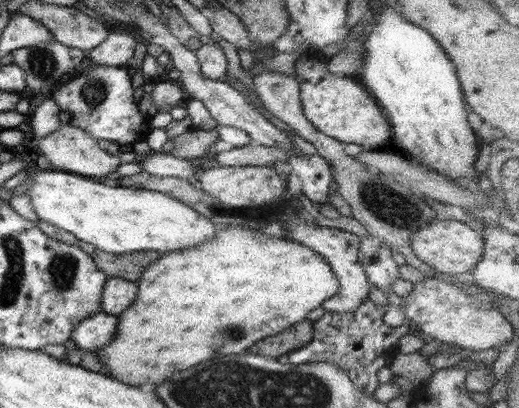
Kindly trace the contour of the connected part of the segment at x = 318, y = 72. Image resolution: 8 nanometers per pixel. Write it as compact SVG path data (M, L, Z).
M300 57L294 65L300 83L301 105L305 117L317 128L317 131L345 143L355 143L367 150L390 148L392 145L391 124L388 117L369 94L369 90L355 77L332 74L326 68L326 61Z

